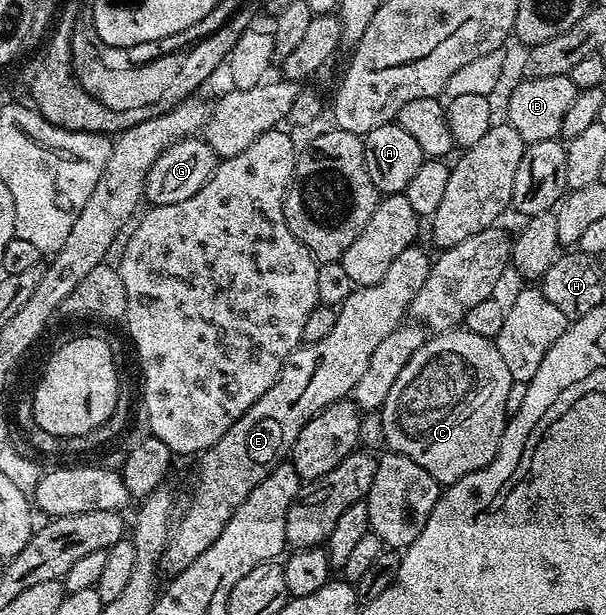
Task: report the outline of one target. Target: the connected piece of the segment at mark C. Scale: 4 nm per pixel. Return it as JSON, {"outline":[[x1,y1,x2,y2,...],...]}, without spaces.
{"outline":[[467,329,442,331,425,338,424,344,418,349,418,353,414,353,414,357,410,357,410,361,406,361,402,373,398,373,398,381,394,381,394,386,390,388,390,397,386,397,384,406,379,411,382,417,383,432,385,433,384,442,387,450,410,457,410,461,422,465,422,469,426,469,426,473,430,473,430,477,434,477,434,481,438,484,457,483,462,477,466,477,470,473,490,465,490,461,494,461,504,436,504,426,508,424,510,418,506,413,506,396,510,393,512,385,510,369,506,369,506,364,502,362,502,353,498,353,493,340,478,337,478,333,470,333]]}

